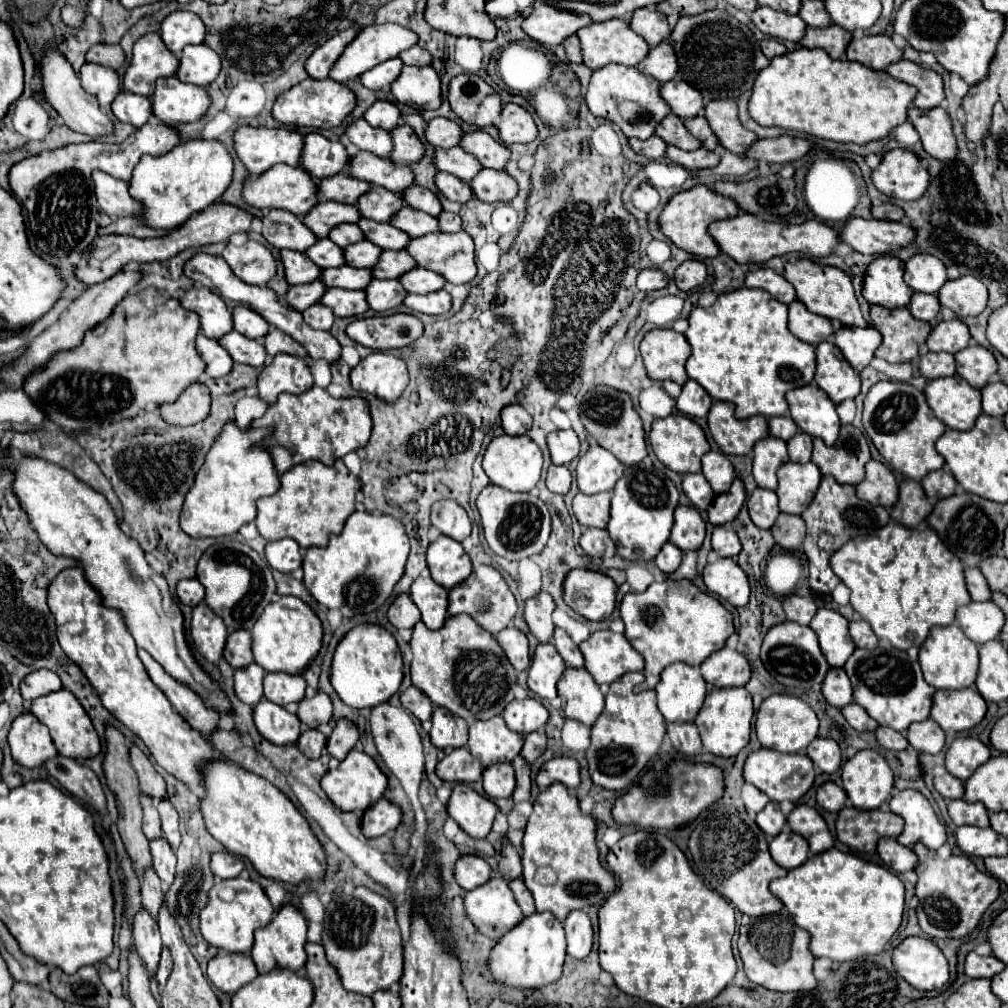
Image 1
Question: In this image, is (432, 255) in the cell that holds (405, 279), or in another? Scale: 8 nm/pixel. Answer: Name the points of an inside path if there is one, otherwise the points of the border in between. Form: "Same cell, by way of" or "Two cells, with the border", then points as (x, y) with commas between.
Two cells, with the border (417, 265), (421, 266), (422, 268), (427, 268), (432, 272), (437, 272), (438, 274), (440, 274), (440, 276), (443, 276), (447, 280), (448, 286)

